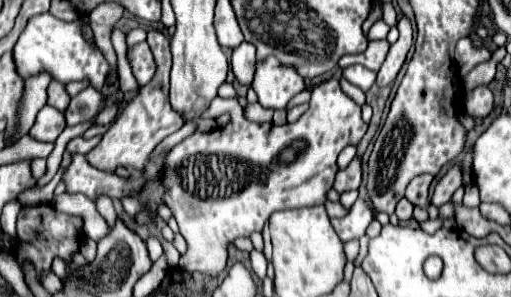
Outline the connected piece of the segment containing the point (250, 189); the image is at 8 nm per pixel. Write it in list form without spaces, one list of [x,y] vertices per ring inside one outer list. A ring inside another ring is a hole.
[[[327,80],[319,86],[313,88],[311,92],[311,106],[309,110],[295,122],[295,124],[283,124],[283,126],[275,126],[275,124],[253,124],[249,120],[243,118],[243,108],[239,106],[237,100],[229,100],[231,108],[229,108],[229,114],[231,114],[231,122],[225,126],[225,128],[215,128],[213,132],[207,132],[207,134],[193,134],[189,138],[185,138],[181,144],[177,144],[167,160],[165,160],[165,186],[167,186],[167,194],[165,194],[165,202],[167,206],[173,210],[175,214],[175,220],[179,224],[179,230],[181,234],[185,236],[187,244],[189,244],[189,250],[181,256],[179,260],[179,266],[185,270],[185,272],[203,272],[203,274],[219,274],[223,268],[225,268],[225,262],[227,262],[227,248],[229,244],[239,238],[239,236],[251,236],[253,232],[263,232],[263,226],[269,222],[269,216],[275,212],[275,210],[287,210],[287,208],[305,208],[305,206],[317,206],[317,204],[325,204],[327,202],[327,192],[333,188],[333,182],[335,182],[335,174],[339,172],[339,166],[337,166],[337,156],[339,152],[353,144],[357,146],[361,142],[361,138],[365,136],[367,132],[367,124],[363,122],[361,118],[361,106],[355,104],[341,88],[339,88],[339,82],[337,80]]]

